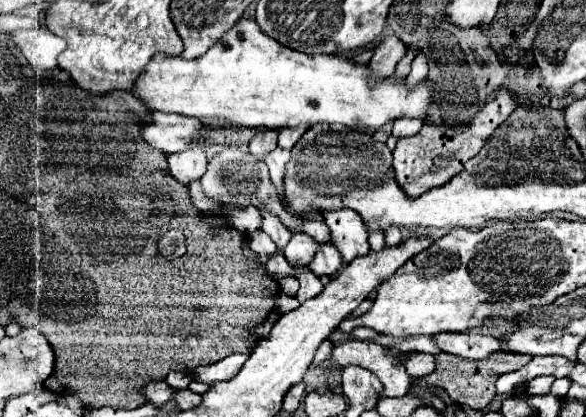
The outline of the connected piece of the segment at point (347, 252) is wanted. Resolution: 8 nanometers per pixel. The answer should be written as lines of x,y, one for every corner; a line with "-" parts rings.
340,209
322,217
324,223
330,227
332,245
340,251
344,265
354,261
356,257
368,255
368,231
356,211

